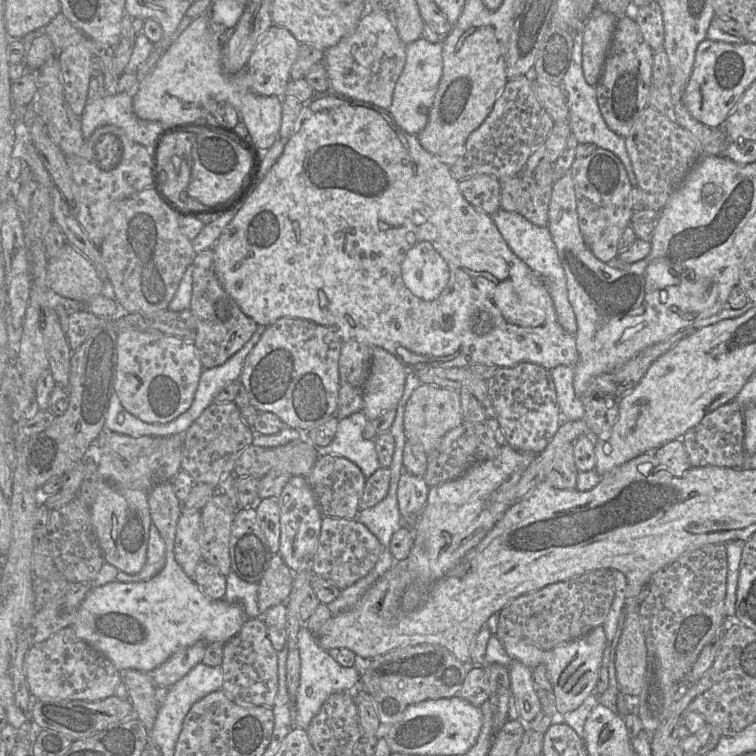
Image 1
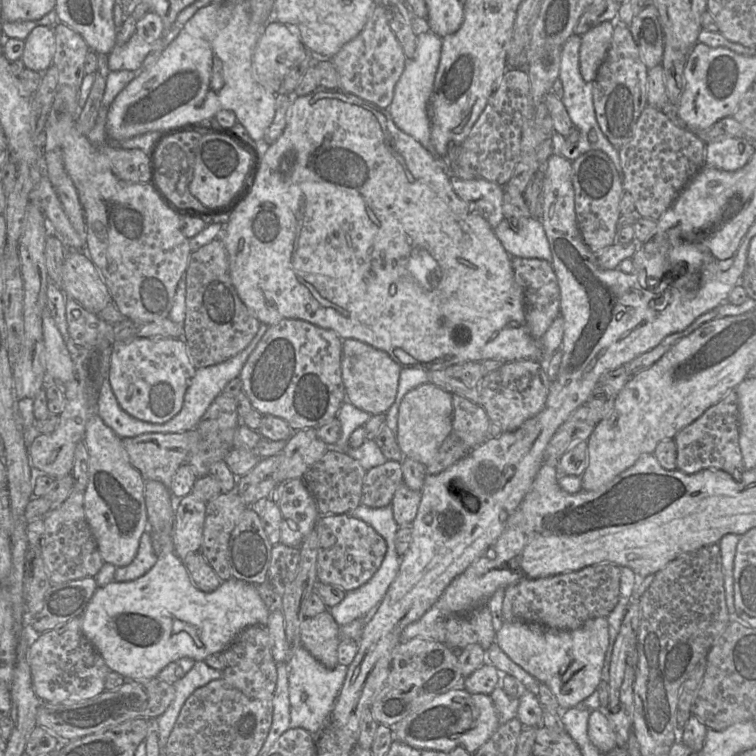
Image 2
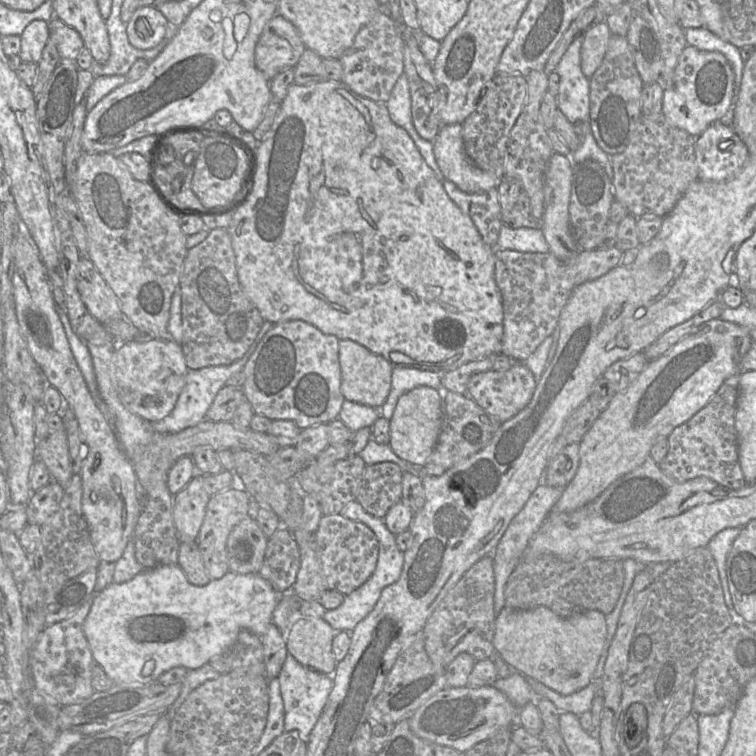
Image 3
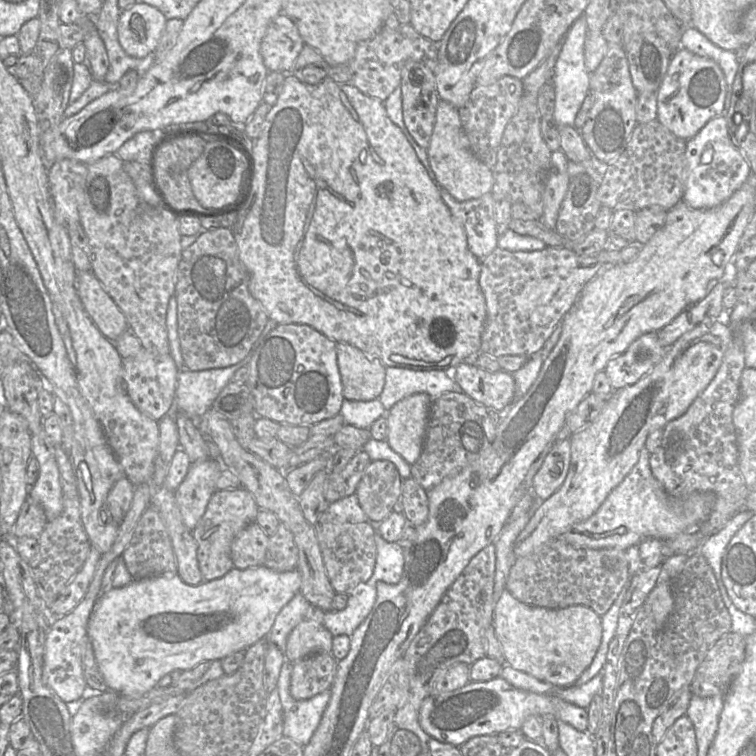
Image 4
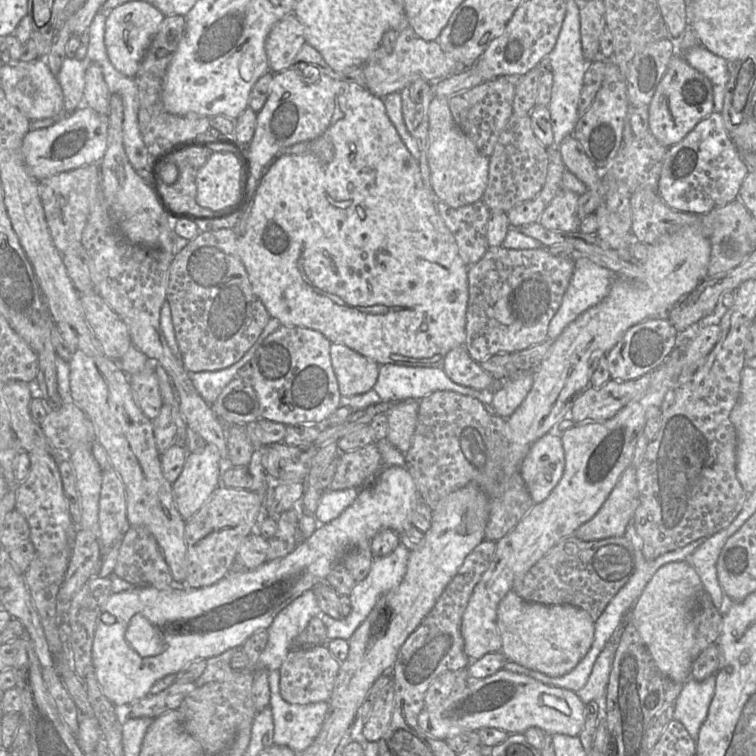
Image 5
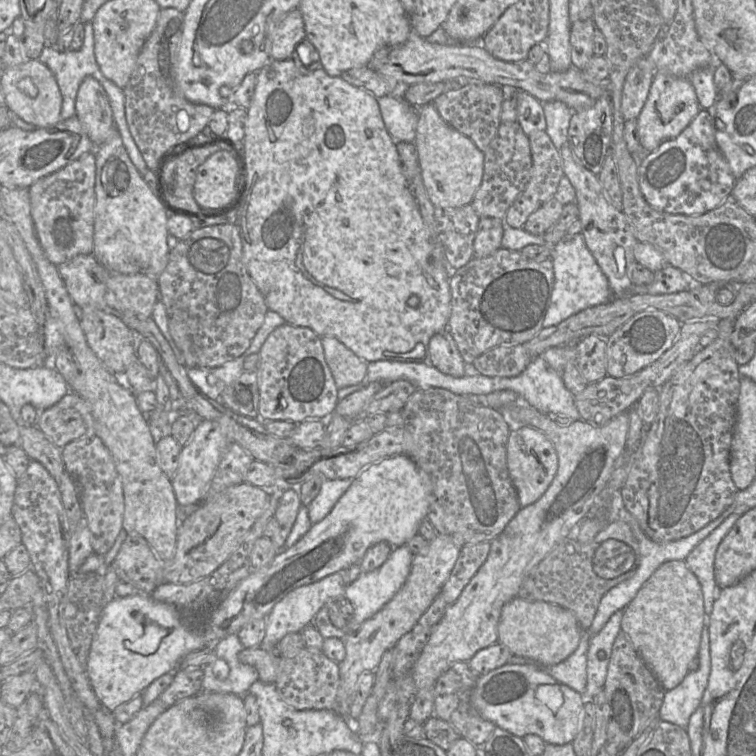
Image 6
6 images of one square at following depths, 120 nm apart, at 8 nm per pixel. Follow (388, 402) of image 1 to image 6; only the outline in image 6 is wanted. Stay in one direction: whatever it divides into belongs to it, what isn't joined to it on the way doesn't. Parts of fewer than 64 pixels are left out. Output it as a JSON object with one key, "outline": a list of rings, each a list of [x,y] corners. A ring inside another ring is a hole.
{"outline":[[[332,336],[321,337],[325,360],[338,389],[360,384],[367,375],[367,363]]]}

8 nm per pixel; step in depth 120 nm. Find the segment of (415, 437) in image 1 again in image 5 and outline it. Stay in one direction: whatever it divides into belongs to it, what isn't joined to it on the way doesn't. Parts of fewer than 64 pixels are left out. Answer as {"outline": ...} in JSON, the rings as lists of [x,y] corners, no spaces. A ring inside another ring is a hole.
{"outline":[[[406,400],[392,404],[386,414],[388,420],[386,438],[402,453],[406,453],[411,446],[418,408],[419,400]]]}

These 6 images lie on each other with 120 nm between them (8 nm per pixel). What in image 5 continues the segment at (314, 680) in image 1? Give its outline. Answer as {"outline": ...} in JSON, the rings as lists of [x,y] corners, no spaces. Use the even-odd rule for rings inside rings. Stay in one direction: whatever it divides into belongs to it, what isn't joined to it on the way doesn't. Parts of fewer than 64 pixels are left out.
{"outline":[[[279,669],[270,671],[268,680],[269,707],[274,722],[273,743],[287,746],[294,752],[301,753],[318,736],[328,711],[328,702],[290,704],[280,694]]]}

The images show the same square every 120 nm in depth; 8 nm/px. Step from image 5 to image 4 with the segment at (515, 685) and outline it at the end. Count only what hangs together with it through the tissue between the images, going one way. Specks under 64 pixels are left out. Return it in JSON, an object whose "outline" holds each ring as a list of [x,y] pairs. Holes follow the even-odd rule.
{"outline":[[[500,676],[484,682],[470,681],[452,692],[430,695],[421,704],[419,723],[435,740],[459,747],[474,736],[521,730],[523,722],[530,715],[553,715],[556,720],[562,720],[580,732],[586,732],[588,727],[587,709],[556,695],[517,689]]]}

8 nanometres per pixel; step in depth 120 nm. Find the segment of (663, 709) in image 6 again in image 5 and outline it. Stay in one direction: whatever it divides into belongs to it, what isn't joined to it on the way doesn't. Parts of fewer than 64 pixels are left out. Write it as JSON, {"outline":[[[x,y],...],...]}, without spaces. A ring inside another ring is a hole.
{"outline":[[[712,675],[705,680],[690,678],[674,702],[673,719],[681,722],[696,742],[705,721],[715,692],[716,679]]]}

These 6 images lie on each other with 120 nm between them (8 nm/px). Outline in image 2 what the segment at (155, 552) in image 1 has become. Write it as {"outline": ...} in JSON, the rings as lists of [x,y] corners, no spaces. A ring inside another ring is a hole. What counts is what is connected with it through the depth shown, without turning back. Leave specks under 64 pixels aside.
{"outline":[[[145,531],[140,539],[139,548],[134,560],[128,566],[117,567],[114,581],[126,582],[145,575],[157,562],[149,531]]]}

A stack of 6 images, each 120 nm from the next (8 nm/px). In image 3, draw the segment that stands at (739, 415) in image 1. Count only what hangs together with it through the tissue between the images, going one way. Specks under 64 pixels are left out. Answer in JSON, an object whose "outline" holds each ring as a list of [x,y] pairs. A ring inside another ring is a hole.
{"outline":[[[740,373],[728,377],[701,410],[671,432],[668,452],[658,464],[665,474],[678,481],[706,477],[731,490],[741,489],[747,484],[739,463],[735,428],[739,379]]]}

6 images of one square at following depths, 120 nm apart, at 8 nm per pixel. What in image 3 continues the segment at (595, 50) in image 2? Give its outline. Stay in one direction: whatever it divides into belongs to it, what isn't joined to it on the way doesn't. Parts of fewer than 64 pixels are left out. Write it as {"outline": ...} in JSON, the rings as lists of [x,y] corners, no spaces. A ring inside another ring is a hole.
{"outline":[[[605,21],[593,25],[584,33],[581,46],[581,69],[589,80],[604,59],[611,35]]]}

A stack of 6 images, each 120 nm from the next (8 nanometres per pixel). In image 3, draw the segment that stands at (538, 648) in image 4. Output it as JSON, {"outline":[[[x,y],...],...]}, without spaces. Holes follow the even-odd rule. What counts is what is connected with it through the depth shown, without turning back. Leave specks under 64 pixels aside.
{"outline":[[[505,606],[495,619],[495,653],[515,671],[562,694],[572,694],[592,681],[607,635],[605,615],[584,610],[562,617],[545,606],[517,610]]]}

